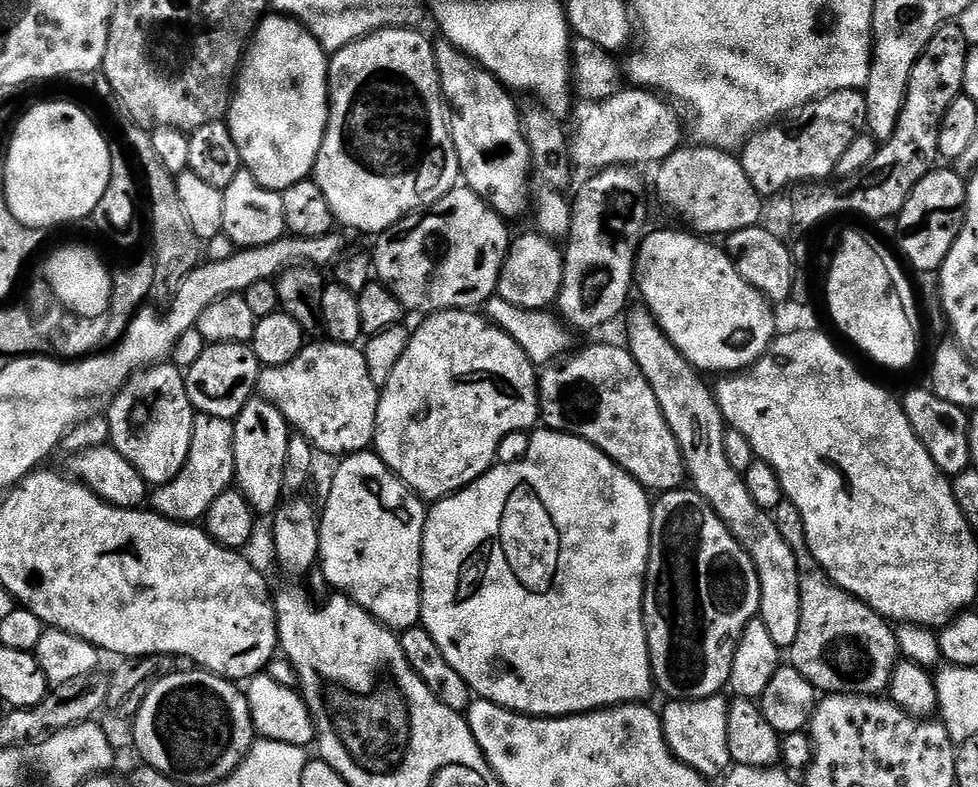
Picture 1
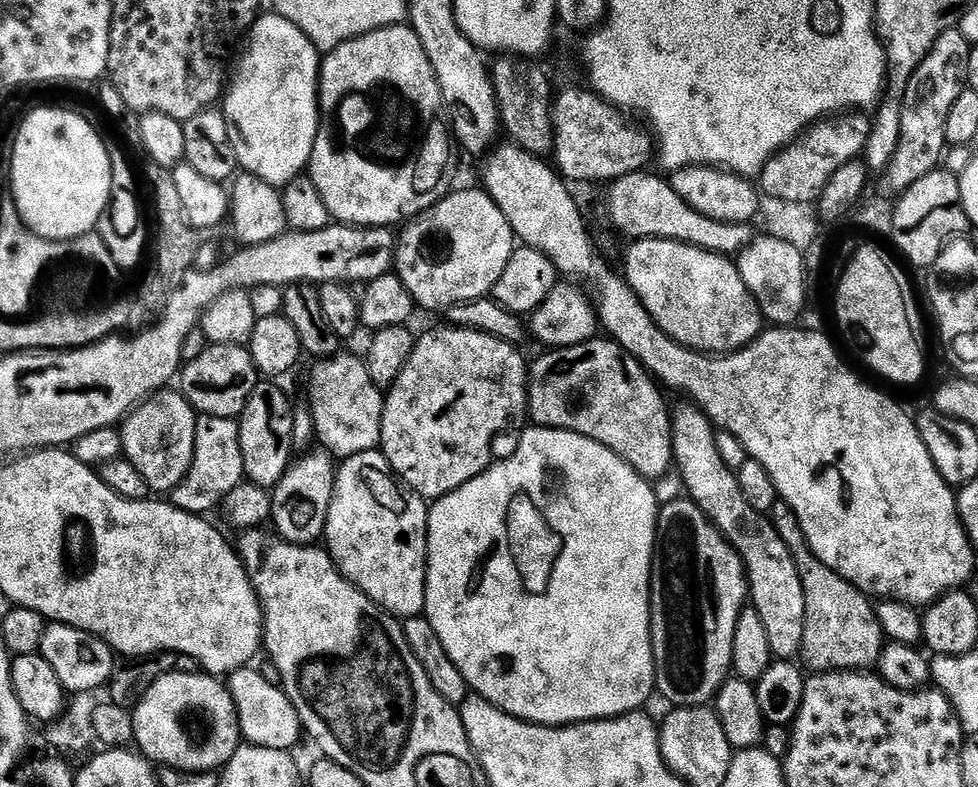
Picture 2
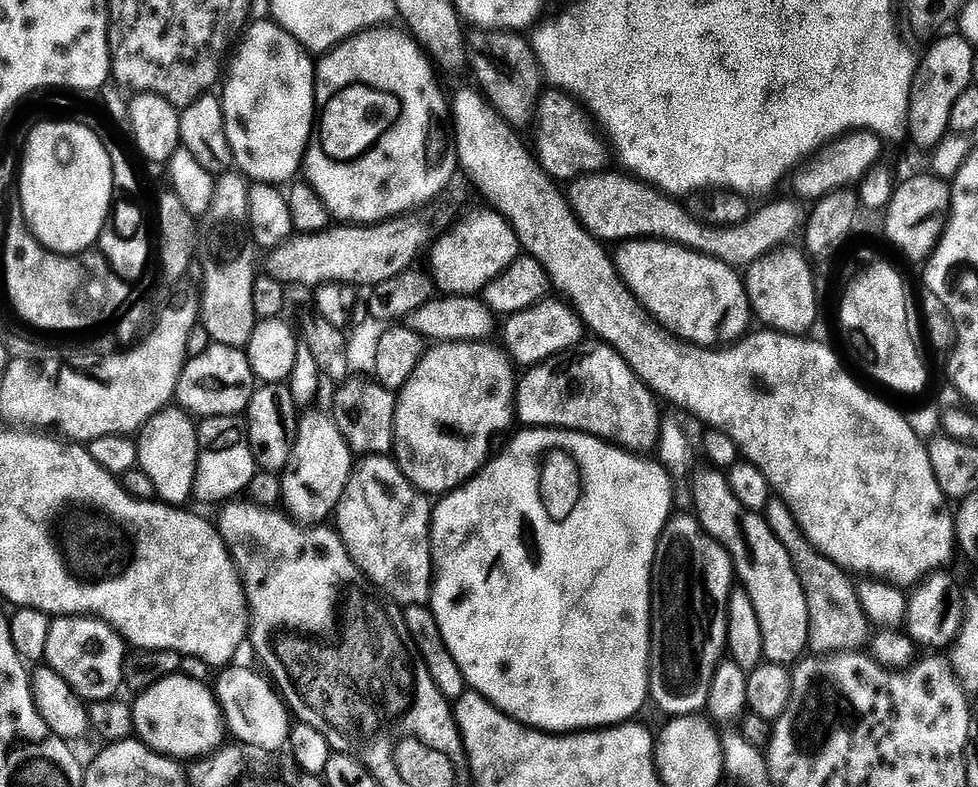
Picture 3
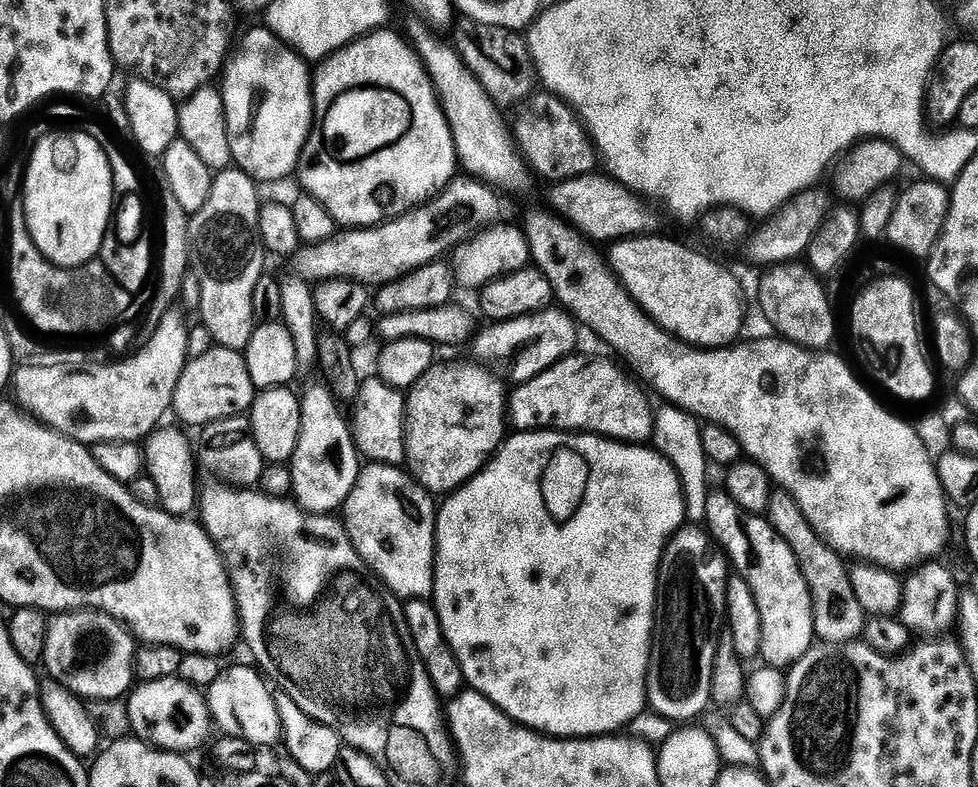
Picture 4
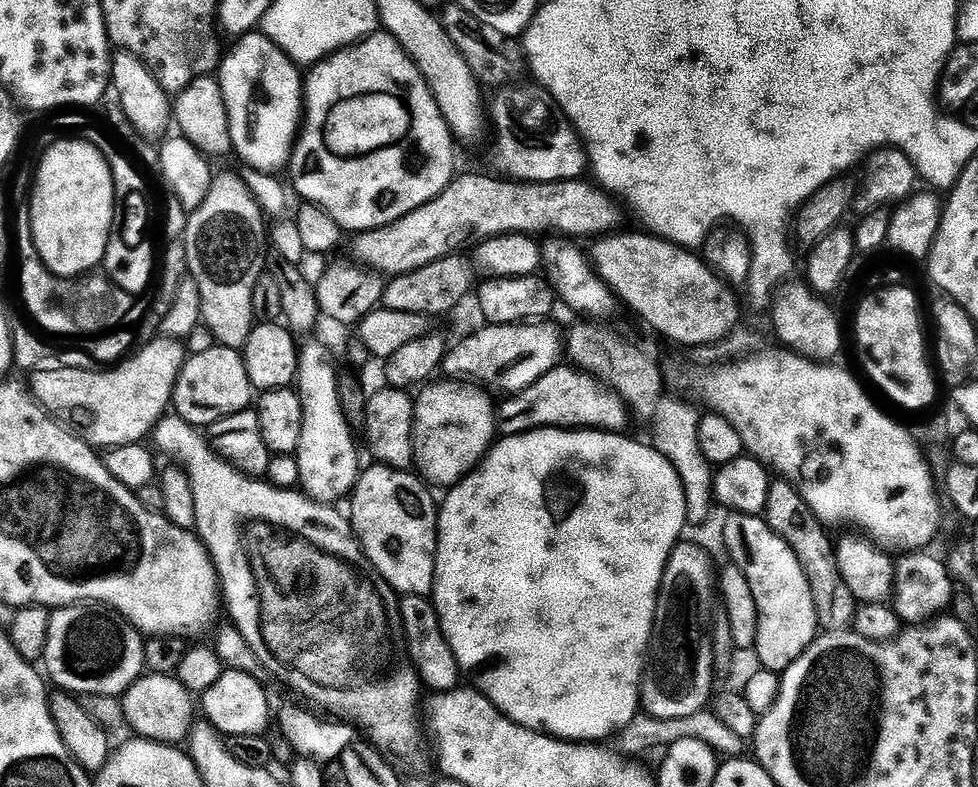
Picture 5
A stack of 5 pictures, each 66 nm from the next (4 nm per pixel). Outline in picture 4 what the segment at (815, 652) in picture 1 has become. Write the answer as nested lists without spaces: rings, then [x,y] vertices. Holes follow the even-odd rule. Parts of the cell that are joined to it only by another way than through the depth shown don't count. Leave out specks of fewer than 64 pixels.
[[[773,491],[768,503],[766,518],[772,523],[772,528],[782,538],[782,542],[786,542],[786,546],[790,546],[790,551],[794,553],[794,558],[798,558],[798,566],[802,570],[802,578],[806,578],[806,586],[812,595],[812,613],[814,614],[816,640],[826,644],[850,644],[859,641],[864,634],[866,613],[854,594],[849,565],[844,565],[847,564],[845,557],[835,552],[829,544],[825,543],[817,535],[816,531],[806,522],[806,516],[802,514],[802,510],[796,500],[788,492]]]

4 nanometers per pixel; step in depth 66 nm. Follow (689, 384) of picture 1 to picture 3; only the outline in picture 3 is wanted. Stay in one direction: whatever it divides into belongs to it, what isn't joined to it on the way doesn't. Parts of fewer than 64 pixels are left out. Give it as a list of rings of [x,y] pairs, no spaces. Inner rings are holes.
[[[711,466],[705,467],[705,469],[705,472],[698,474],[696,472],[690,480],[692,504],[696,507],[694,515],[705,532],[709,532],[728,551],[735,575],[738,577],[739,583],[740,580],[744,583],[741,584],[742,590],[748,595],[750,602],[754,602],[754,614],[758,614],[758,626],[762,626],[762,650],[765,661],[770,664],[795,665],[809,651],[810,622],[808,621],[808,599],[802,590],[802,582],[798,582],[798,574],[790,562],[790,554],[786,554],[782,542],[778,542],[778,538],[774,538],[774,530],[770,530],[768,521],[764,519],[763,515],[759,512],[752,512],[746,506],[742,506],[742,502],[738,502],[738,498],[734,498],[734,490],[730,490],[727,475]]]

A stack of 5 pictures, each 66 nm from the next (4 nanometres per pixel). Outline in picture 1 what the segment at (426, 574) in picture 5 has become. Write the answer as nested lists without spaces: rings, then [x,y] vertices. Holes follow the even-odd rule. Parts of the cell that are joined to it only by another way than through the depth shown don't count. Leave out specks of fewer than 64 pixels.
[[[375,451],[356,452],[339,461],[324,512],[319,513],[320,555],[318,568],[324,571],[328,584],[339,595],[362,606],[378,622],[397,633],[420,624],[420,567],[426,504],[412,489],[392,473]]]

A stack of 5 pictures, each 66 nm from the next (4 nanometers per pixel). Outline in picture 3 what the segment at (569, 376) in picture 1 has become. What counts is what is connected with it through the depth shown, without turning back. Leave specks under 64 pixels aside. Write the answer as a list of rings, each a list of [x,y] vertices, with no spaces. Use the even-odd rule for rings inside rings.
[[[603,342],[581,343],[570,352],[551,356],[548,360],[527,369],[519,377],[514,401],[514,416],[525,429],[558,428],[565,432],[584,432],[597,436],[633,454],[648,454],[657,447],[660,438],[661,405],[654,393],[642,383],[638,374],[630,370],[628,363],[609,344]]]

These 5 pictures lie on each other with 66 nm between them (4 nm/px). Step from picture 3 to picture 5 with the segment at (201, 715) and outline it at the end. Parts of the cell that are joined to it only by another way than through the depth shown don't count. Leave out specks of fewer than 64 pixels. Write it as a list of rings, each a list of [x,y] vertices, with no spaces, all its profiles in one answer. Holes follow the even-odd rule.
[[[145,674],[124,693],[123,697],[126,718],[133,733],[145,740],[154,740],[157,744],[180,746],[191,737],[197,723],[198,704],[193,693],[184,688],[175,675],[154,676]]]

